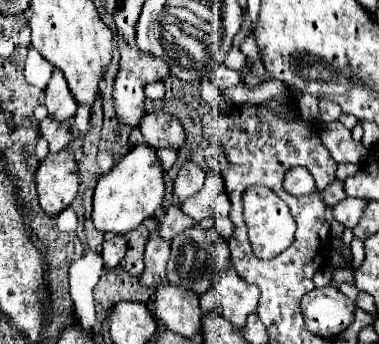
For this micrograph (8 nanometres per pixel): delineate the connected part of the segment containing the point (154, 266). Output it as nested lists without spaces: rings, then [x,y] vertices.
[[[158,230],[150,234],[150,242],[146,244],[146,254],[144,254],[144,272],[140,274],[138,282],[146,288],[152,288],[154,276],[160,278],[160,282],[166,282],[166,262],[170,258],[170,242],[164,242],[158,236]]]

